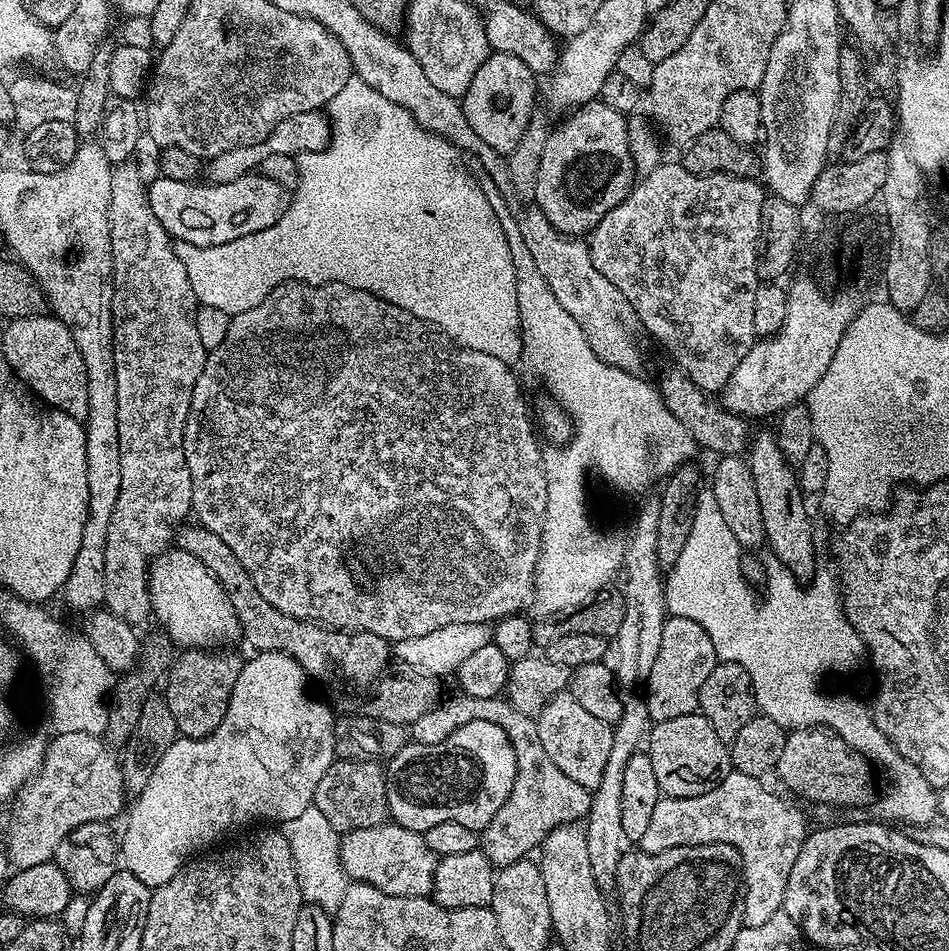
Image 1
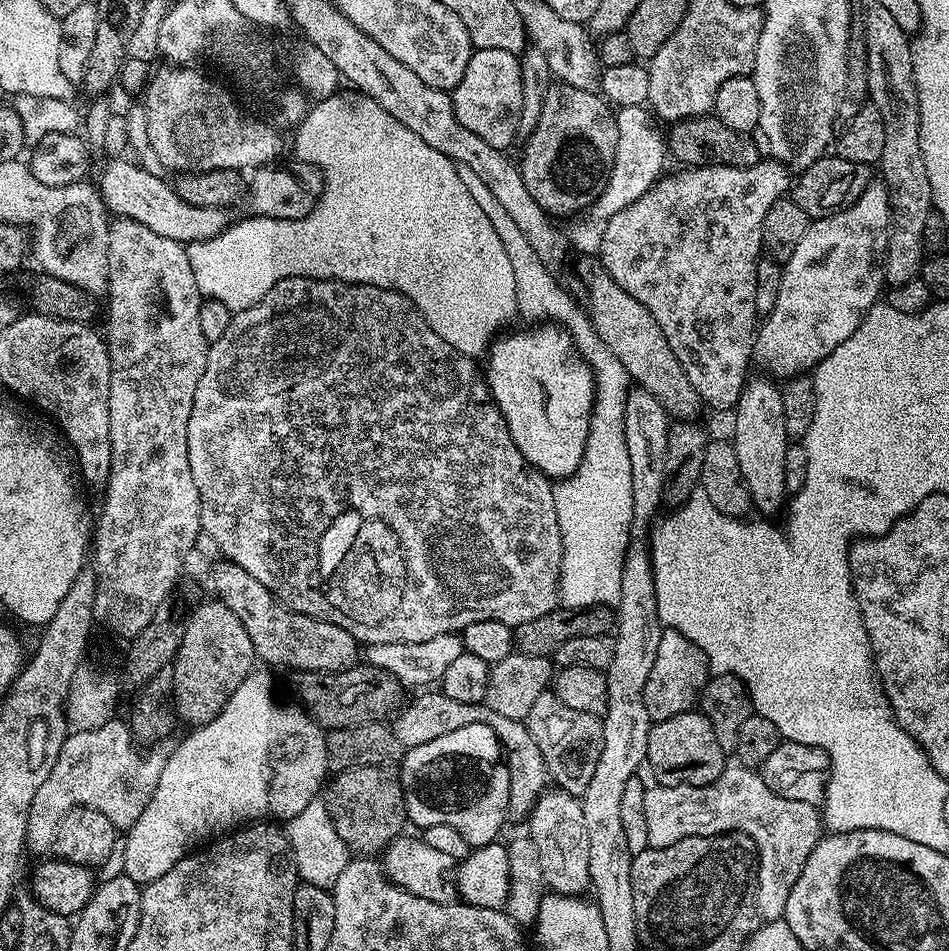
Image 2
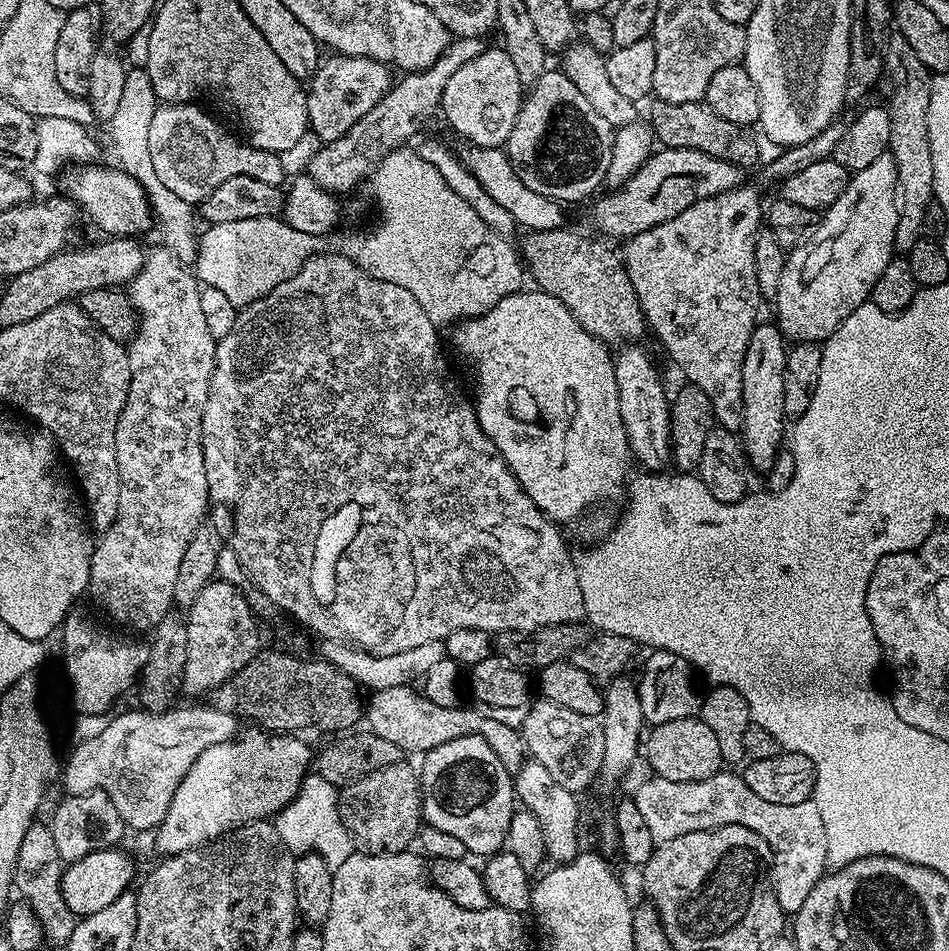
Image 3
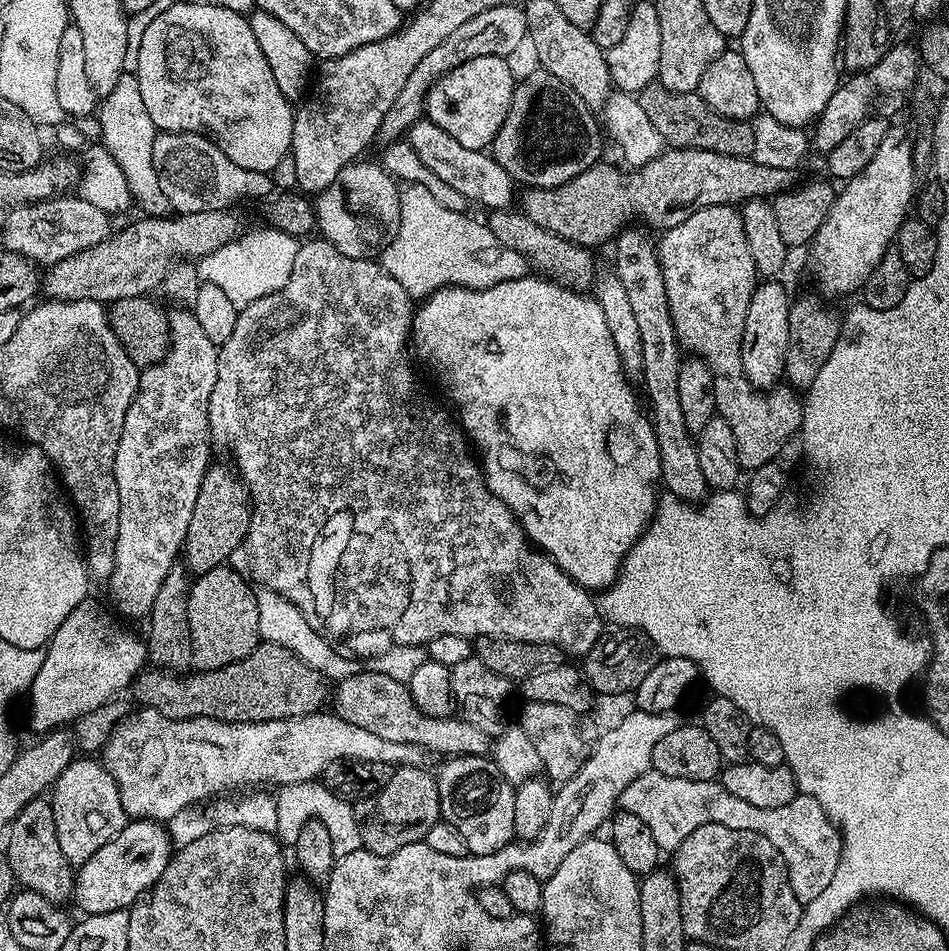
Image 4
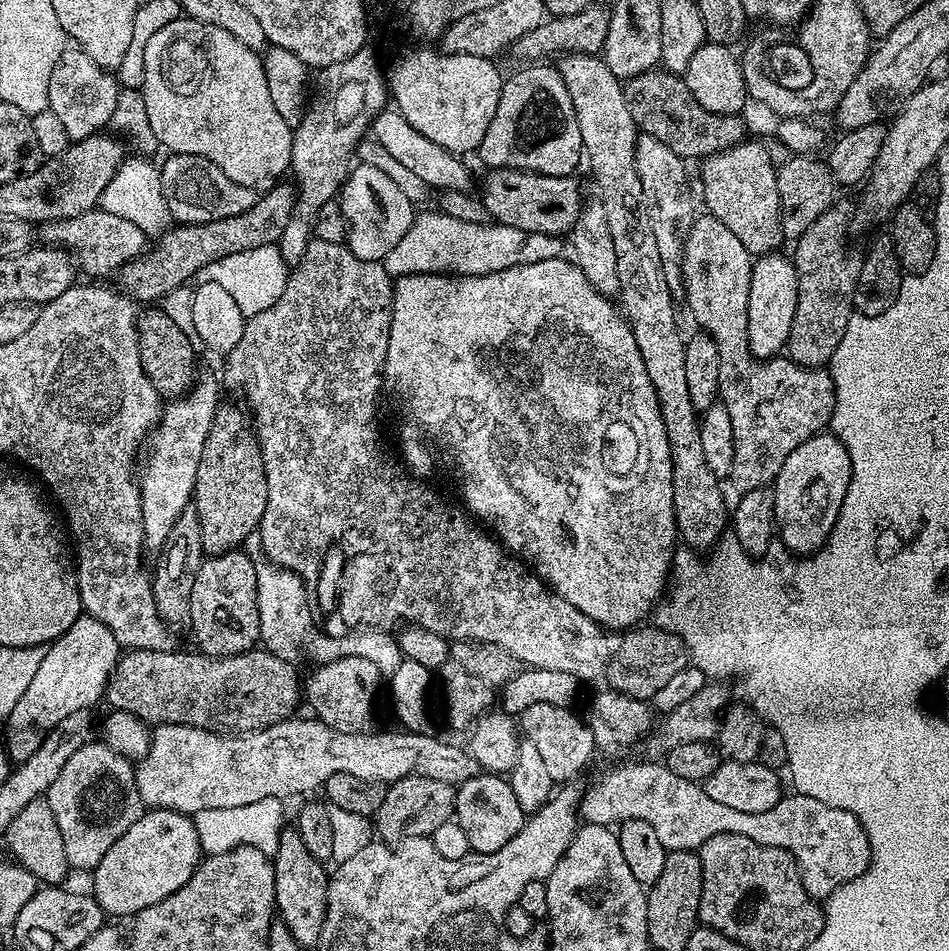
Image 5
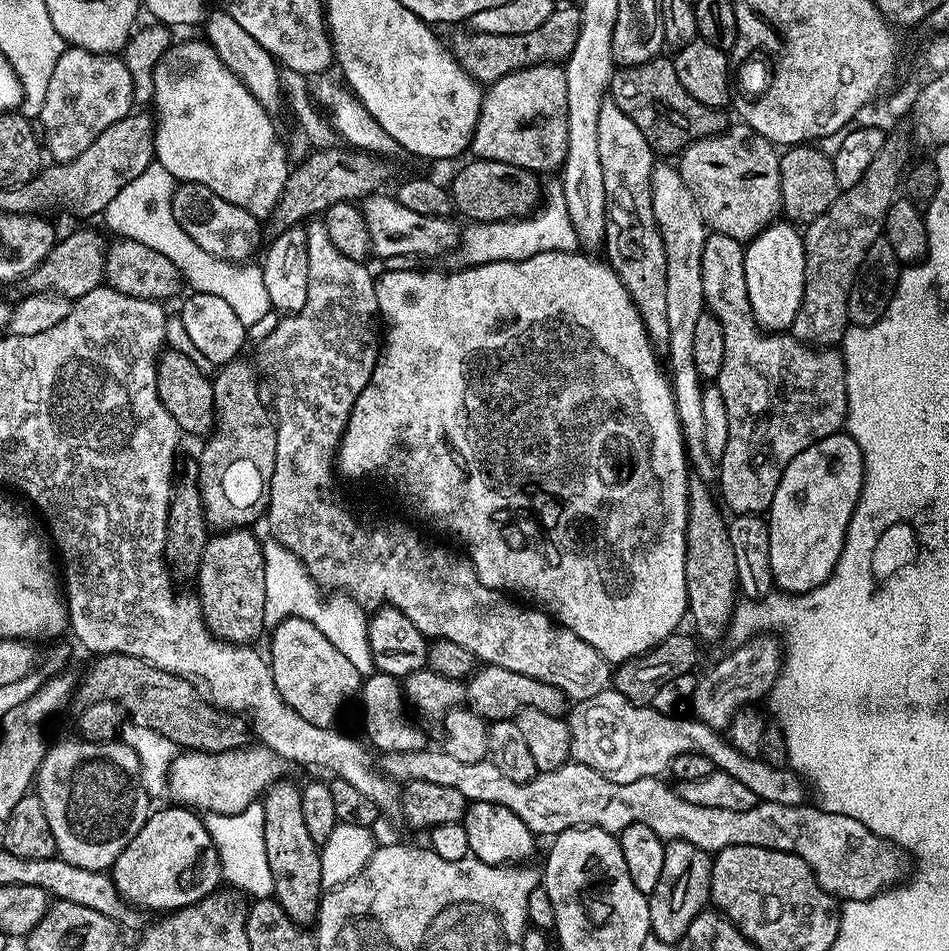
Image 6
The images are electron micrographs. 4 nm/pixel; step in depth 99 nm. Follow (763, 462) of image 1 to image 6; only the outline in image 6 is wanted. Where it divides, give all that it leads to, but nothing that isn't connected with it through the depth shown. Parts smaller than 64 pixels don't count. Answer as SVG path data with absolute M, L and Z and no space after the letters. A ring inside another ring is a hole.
M773 222L763 228L754 239L747 241L744 249L746 270L746 294L754 310L754 318L765 333L787 333L794 318L798 318L798 306L802 306L802 294L806 282L806 254L801 229L791 222Z

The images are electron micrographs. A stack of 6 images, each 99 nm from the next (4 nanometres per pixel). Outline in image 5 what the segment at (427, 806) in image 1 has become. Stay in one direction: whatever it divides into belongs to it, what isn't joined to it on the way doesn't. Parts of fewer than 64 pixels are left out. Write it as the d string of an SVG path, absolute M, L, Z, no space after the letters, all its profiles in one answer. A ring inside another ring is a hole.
M477 774L462 781L456 788L456 811L454 818L466 830L466 838L470 838L472 852L497 852L522 830L526 814L522 806L518 806L518 798L514 798L514 790L507 779L500 774Z

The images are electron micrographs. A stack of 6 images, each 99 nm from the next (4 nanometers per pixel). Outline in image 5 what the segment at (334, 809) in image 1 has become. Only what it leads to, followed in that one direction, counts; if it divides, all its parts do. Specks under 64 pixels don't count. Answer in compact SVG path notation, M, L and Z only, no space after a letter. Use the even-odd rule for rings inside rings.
M407 776L396 780L393 784L387 785L382 806L378 806L374 817L374 832L381 841L399 842L407 840L410 836L431 837L442 822L453 819L456 811L456 788L446 782L438 782L438 778L422 778L421 776Z

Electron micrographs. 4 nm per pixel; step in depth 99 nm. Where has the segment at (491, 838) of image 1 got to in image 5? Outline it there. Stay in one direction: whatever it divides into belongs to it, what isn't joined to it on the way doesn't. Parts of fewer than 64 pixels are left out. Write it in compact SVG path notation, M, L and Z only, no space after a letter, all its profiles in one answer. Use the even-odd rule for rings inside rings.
M342 654L338 657L337 660L331 660L330 662L326 662L325 664L321 664L319 666L313 667L313 672L306 676L306 679L302 684L302 696L306 701L306 704L309 704L312 707L311 715L322 721L322 723L330 726L334 730L342 730L344 734L358 734L359 732L370 732L373 731L374 724L372 724L372 707L376 704L376 695L380 692L380 668L375 664L374 661L371 660L368 656L348 656L348 654Z

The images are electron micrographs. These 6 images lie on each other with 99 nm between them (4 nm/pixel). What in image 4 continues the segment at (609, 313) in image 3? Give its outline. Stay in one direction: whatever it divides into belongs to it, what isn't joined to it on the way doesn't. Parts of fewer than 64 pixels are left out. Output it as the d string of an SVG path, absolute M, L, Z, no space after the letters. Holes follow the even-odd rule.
M494 209L487 213L486 223L488 229L502 242L502 246L510 246L510 250L518 250L528 259L529 265L537 273L543 274L548 278L555 278L566 288L584 290L593 283L594 271L592 272L593 253L580 244L570 242L558 234L550 234L542 230L530 218L526 218L524 213L519 210Z

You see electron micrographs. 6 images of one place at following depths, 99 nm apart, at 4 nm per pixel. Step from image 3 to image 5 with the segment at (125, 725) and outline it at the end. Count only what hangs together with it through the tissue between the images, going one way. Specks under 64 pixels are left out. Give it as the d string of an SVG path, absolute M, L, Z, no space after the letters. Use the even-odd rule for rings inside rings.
M289 718L283 720L282 722L278 722L277 724L271 724L270 727L264 728L260 732L245 732L243 734L221 734L219 732L207 732L206 730L202 730L201 728L195 728L194 726L182 726L181 724L161 724L159 727L155 729L151 733L150 739L148 741L148 753L145 756L141 756L138 760L138 763L135 765L136 770L136 785L138 786L138 790L140 791L140 797L144 799L145 805L148 808L169 808L170 810L174 810L175 812L182 812L185 814L195 814L198 810L222 810L223 808L233 808L234 806L250 806L250 802L262 802L263 800L267 800L269 802L275 802L275 800L284 800L287 796L304 796L307 797L309 794L307 792L312 792L315 790L323 789L324 783L326 782L326 778L330 778L330 774L338 774L341 772L342 774L355 774L358 778L366 778L367 780L373 780L374 782L378 782L379 784L383 784L385 786L393 784L396 780L401 780L402 778L406 778L407 776L421 776L422 778L438 778L438 782L446 782L447 784L451 784L453 786L458 786L462 781L470 779L472 776L477 775L478 765L476 763L476 759L473 758L470 753L467 752L463 747L460 748L456 744L447 744L444 740L439 740L436 737L436 734L429 734L426 732L409 732L407 730L395 730L396 732L379 732L379 730L373 730L370 732L359 732L358 734L344 734L342 730L334 730L330 726L322 723L322 721L315 718L307 718L308 720L296 720L297 718Z

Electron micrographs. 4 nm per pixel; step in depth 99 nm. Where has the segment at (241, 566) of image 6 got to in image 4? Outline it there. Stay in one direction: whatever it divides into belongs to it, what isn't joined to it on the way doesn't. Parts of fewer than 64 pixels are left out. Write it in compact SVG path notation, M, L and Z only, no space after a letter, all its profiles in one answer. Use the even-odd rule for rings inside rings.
M232 566L223 568L215 568L214 570L206 570L206 574L195 577L191 581L188 590L188 617L190 618L190 642L192 643L192 668L205 672L206 670L218 670L222 666L230 666L234 662L238 662L242 658L246 658L246 654L250 654L262 642L260 631L258 630L258 602L256 601L256 588L244 581L244 576L240 572L235 572Z

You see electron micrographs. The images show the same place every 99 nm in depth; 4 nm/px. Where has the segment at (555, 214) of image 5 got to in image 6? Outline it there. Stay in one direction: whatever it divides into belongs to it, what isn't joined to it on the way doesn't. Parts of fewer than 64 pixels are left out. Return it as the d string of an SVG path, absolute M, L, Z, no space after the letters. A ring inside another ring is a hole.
M469 159L469 164L450 183L452 202L457 213L469 216L469 221L477 224L514 220L527 216L541 203L541 177L525 168L510 166L506 162Z

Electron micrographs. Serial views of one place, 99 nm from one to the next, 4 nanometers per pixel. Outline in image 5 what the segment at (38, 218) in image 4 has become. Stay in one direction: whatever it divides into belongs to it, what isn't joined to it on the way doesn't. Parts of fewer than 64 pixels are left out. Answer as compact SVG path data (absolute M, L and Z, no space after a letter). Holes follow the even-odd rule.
M97 206L91 212L78 214L74 218L48 220L39 225L38 236L45 245L53 248L63 248L74 257L81 273L89 272L89 277L108 276L119 273L120 267L126 262L138 259L146 251L146 235L134 226L134 222L126 218L118 218L114 214L104 211Z

